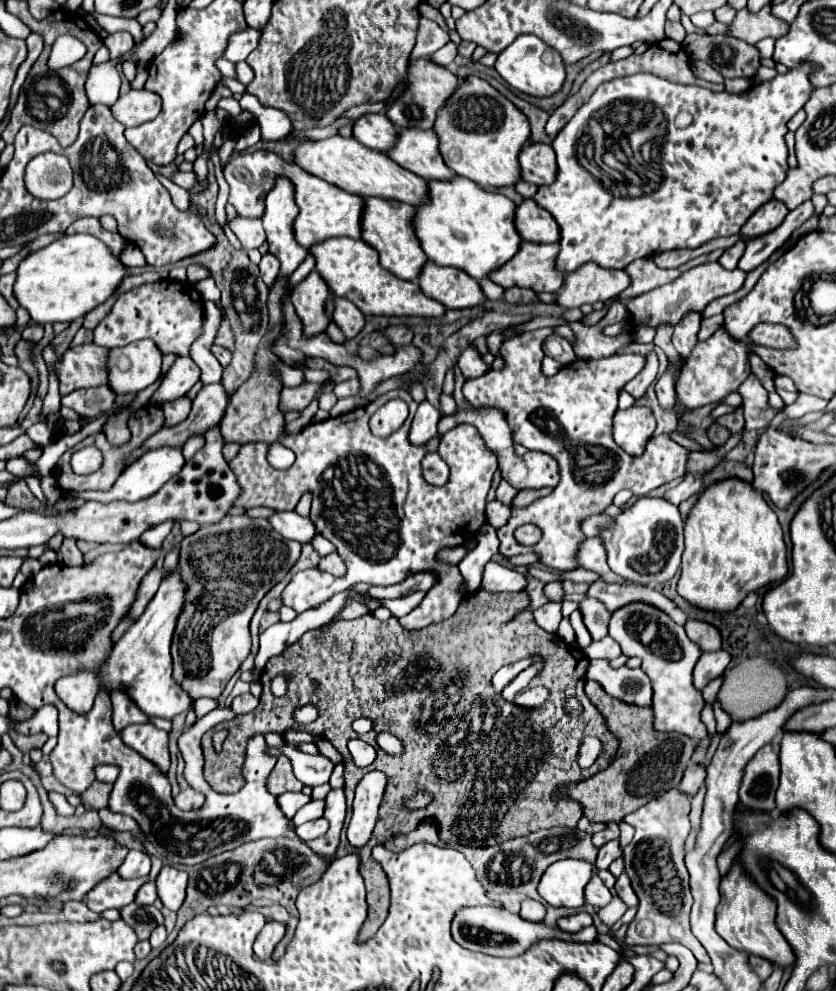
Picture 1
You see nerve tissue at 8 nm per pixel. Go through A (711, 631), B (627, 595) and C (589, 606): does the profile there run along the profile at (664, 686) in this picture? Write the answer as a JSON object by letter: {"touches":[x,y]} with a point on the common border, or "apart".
{"A":{"touches":[691,640]},"B":{"touches":[653,607]},"C":{"touches":[607,622]}}

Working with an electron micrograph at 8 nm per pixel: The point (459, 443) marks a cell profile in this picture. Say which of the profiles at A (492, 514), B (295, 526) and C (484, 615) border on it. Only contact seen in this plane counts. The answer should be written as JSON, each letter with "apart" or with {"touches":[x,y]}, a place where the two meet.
{"A":{"touches":[484,511]},"B":{"touches":[314,524]},"C":{"touches":[434,623]}}

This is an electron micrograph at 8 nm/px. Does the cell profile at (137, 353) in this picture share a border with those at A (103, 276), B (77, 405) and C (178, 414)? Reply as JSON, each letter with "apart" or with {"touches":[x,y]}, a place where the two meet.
{"A":"apart","B":{"touches":[112,388]},"C":"apart"}

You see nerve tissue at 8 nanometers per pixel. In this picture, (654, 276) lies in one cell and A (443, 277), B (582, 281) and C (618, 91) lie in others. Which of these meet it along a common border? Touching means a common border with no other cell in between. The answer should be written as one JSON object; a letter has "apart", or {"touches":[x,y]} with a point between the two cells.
{"A":"apart","B":{"touches":[629,282]},"C":{"touches":[638,258]}}

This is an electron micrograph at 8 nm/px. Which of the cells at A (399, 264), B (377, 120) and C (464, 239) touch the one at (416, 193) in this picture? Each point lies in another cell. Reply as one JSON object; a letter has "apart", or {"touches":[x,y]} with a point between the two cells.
{"A":{"touches":[392,200]},"B":{"touches":[367,146]},"C":{"touches":[429,196]}}

